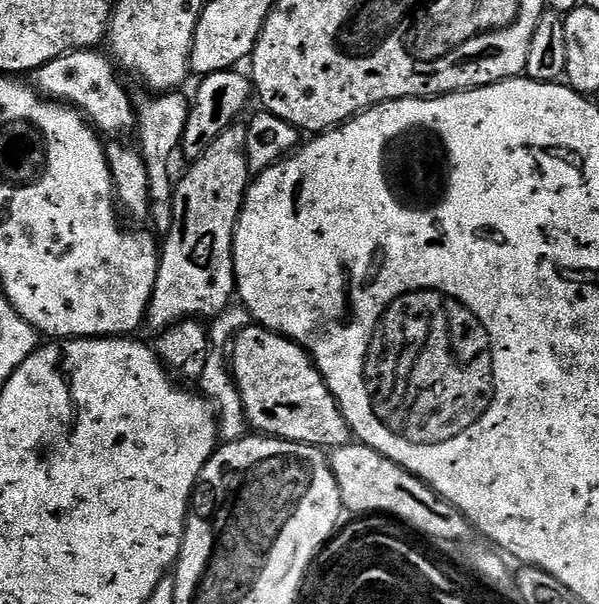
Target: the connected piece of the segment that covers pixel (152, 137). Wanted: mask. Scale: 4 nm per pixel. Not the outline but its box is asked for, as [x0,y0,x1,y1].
[136,92,191,236]

